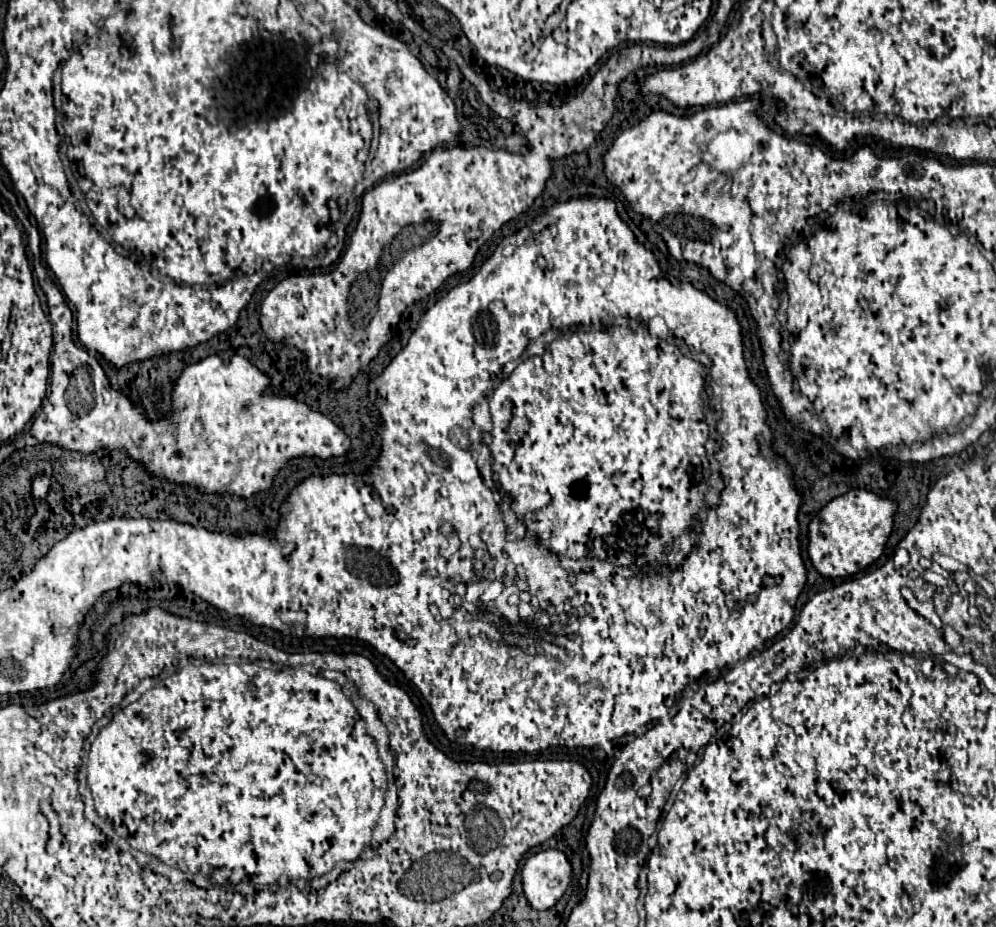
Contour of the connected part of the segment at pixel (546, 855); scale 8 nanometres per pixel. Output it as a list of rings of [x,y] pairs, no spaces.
[[[542,850],[530,856],[522,868],[522,884],[528,904],[536,910],[552,908],[572,880],[570,858],[560,850]]]

